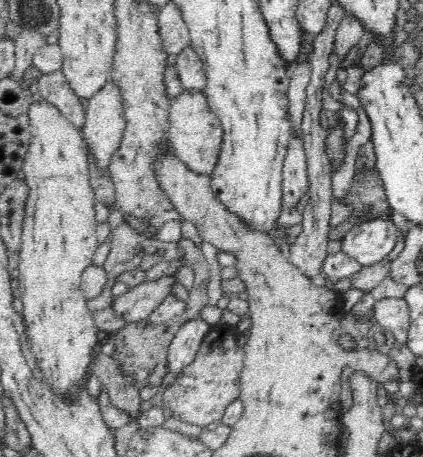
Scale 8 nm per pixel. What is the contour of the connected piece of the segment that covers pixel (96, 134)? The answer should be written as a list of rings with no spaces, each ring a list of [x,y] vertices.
[[[108,81],[87,102],[81,133],[99,167],[108,168],[126,127],[120,88]]]

